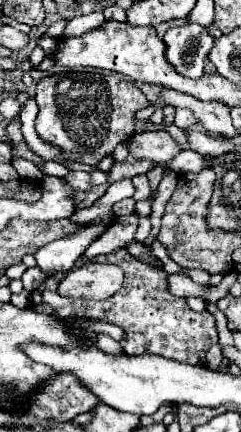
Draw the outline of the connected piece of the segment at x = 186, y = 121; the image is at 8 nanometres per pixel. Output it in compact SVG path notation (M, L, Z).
M176 110L176 116L174 116L174 124L178 128L190 128L192 124L196 124L196 118L192 118L192 112L190 110Z

